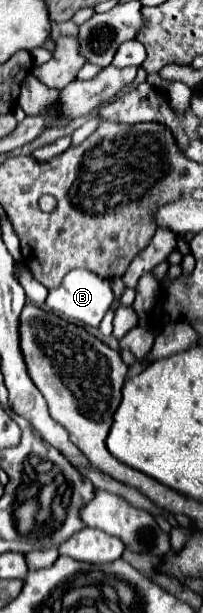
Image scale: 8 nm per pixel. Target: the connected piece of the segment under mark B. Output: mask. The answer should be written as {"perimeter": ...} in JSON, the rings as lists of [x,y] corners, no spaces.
{"perimeter":[[[74,269],[60,287],[48,293],[46,305],[70,319],[98,327],[114,301],[110,279],[100,279],[86,269]]]}

